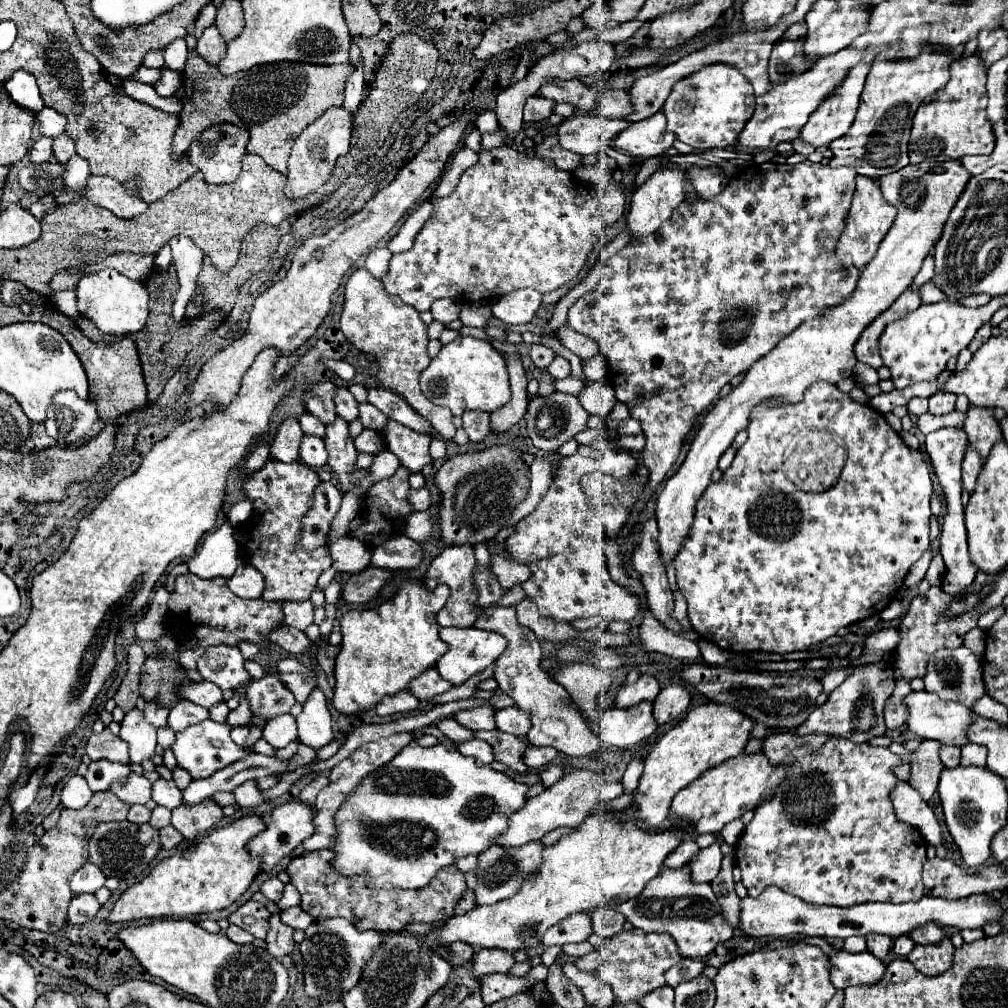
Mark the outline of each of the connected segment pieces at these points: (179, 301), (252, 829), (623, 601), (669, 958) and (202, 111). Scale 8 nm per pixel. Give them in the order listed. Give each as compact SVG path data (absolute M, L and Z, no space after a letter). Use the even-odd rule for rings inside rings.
M174 236L170 240L170 248L172 248L172 256L174 256L174 266L178 272L178 282L180 282L180 290L174 296L172 316L174 316L174 320L180 322L184 318L190 296L196 290L196 278L202 268L204 254L200 248L194 246L194 242L190 238L184 238L184 236Z
M242 816L228 826L216 828L212 834L204 836L198 844L190 846L188 850L164 858L142 882L132 884L118 898L106 922L114 924L138 918L190 918L228 908L248 890L250 882L260 872L260 860L250 858L246 844L262 830L262 818Z
M574 538L564 552L540 560L538 570L528 582L506 590L498 604L516 606L524 598L534 601L540 616L566 624L592 616L600 616L604 622L630 622L640 612L640 600L634 594L628 594L610 578L602 548L592 538ZM532 593L534 596L531 596Z
M630 928L622 930L606 940L596 948L600 954L600 964L596 968L596 976L610 984L614 992L616 1004L638 1004L646 994L650 994L656 988L666 986L664 972L680 962L680 952L676 948L676 942L668 934L646 934Z
M188 54L188 62L182 72L182 84L186 90L182 96L184 110L180 112L180 126L174 134L172 150L180 156L206 128L232 122L250 132L248 152L262 156L270 168L284 174L296 136L328 108L342 106L346 78L352 72L352 64L318 66L300 62L276 62L224 76L218 72L218 66L206 64L202 56Z

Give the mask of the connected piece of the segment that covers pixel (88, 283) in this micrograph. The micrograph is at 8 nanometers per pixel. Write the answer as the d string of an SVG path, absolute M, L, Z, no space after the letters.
M114 268L82 276L76 286L76 304L82 318L94 322L102 334L124 338L144 328L148 320L148 290L142 282L130 280Z

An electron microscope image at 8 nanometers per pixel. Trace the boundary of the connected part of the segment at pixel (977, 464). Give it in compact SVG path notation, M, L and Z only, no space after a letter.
M968 446L966 450L966 456L964 456L964 462L962 462L962 484L964 484L964 490L972 492L974 486L976 486L976 478L982 470L982 462L980 462L980 456L976 450L972 450Z

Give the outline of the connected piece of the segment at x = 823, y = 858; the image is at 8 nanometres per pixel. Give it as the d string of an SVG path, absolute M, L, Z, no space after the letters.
M832 738L828 740L818 752L814 752L812 748L808 748L808 744L802 744L800 748L796 748L794 752L794 762L786 766L786 778L782 780L782 784L776 788L776 792L772 794L770 802L762 802L756 810L754 810L754 818L752 822L746 826L746 830L742 832L740 840L734 846L734 864L740 868L742 872L742 884L748 890L750 898L758 898L760 892L764 892L768 886L778 886L780 890L792 894L792 896L800 896L804 902L810 904L832 904L832 906L854 906L854 904L862 904L862 902L892 902L892 904L904 904L904 902L914 902L920 900L924 896L924 884L922 884L922 866L926 862L926 842L922 838L922 834L910 826L904 824L902 820L896 818L894 812L894 804L892 804L892 790L898 782L894 768L900 766L900 758L896 754L892 754L888 748L878 748L878 746L870 746L870 744L854 744L848 742L844 738Z

